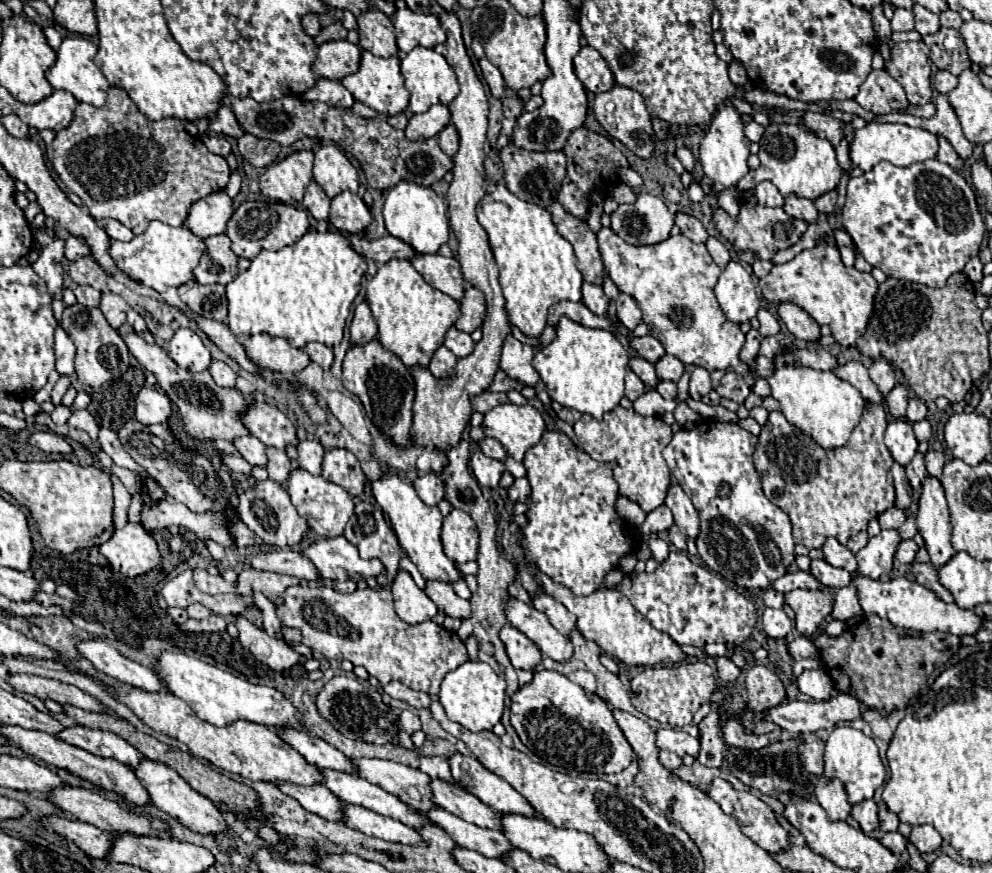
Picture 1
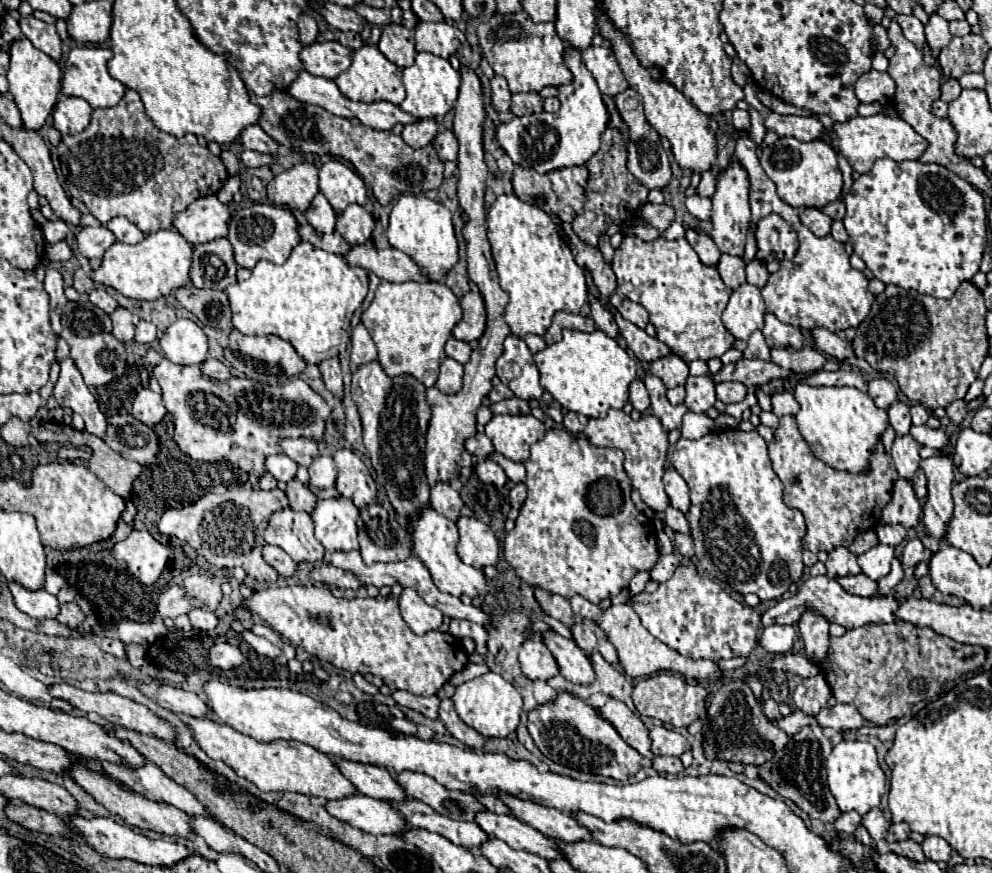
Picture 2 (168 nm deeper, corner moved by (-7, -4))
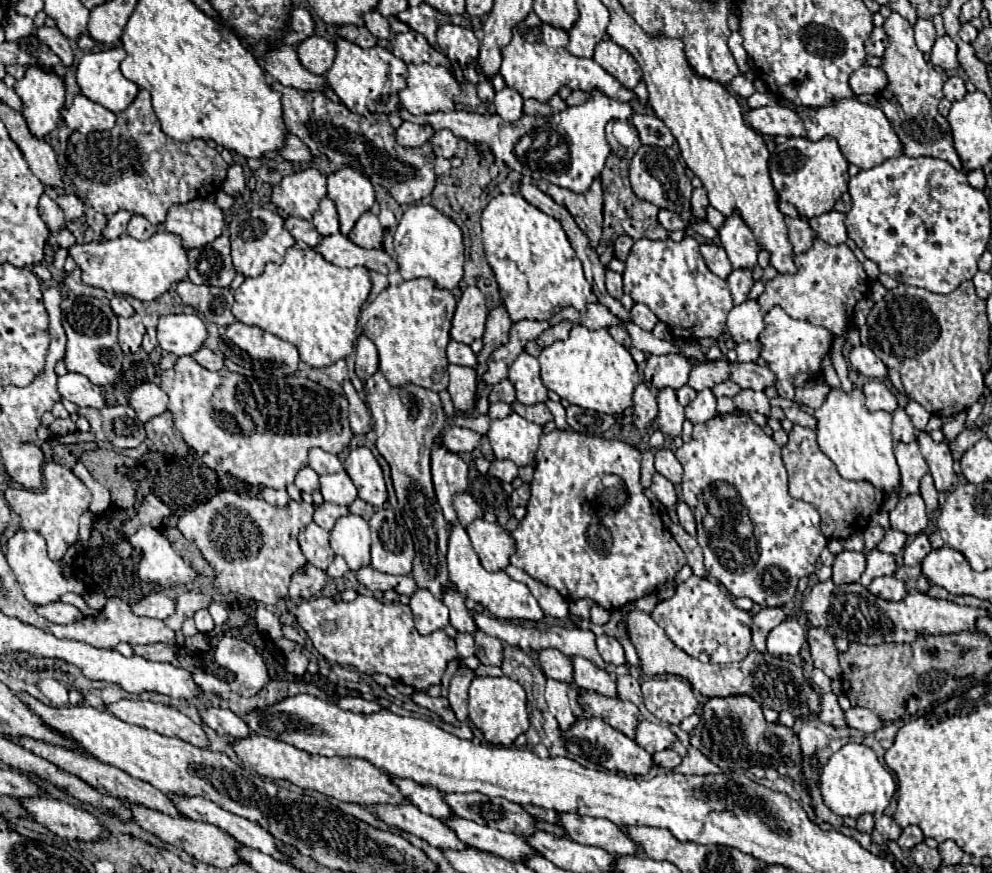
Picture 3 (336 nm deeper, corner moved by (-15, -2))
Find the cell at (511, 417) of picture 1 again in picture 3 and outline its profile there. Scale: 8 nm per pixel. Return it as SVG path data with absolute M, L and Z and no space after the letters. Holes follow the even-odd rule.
M513 412L503 420L491 420L487 438L493 446L495 458L507 458L517 466L527 466L533 462L541 434L543 428L539 424Z

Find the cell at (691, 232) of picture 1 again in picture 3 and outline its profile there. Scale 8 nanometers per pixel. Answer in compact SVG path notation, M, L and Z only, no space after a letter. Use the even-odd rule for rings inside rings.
M701 244L701 254L705 258L707 268L713 274L717 274L719 278L727 278L731 274L731 270L733 270L731 262L729 262L729 258L727 258L727 254L725 254L725 250L721 246L717 246L717 244Z

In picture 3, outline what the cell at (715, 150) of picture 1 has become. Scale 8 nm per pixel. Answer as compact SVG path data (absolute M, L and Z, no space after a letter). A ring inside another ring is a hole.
M741 214L727 216L719 230L721 246L725 248L733 268L753 268L757 264L757 242L751 228L743 222Z

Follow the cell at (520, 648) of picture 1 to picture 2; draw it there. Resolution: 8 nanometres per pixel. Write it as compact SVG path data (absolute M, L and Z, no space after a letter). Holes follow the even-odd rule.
M525 640L519 650L521 670L531 680L549 680L559 674L559 666L541 640Z

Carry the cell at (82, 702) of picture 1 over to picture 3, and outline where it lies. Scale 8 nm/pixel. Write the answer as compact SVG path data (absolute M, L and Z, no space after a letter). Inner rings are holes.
M119 700L107 706L109 712L121 718L123 722L137 724L159 734L181 738L199 748L205 748L209 744L201 726L171 706L155 704L149 700Z

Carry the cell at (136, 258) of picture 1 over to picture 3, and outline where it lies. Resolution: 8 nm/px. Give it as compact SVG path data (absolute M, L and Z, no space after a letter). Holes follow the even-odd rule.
M159 228L149 240L135 240L131 236L119 236L115 240L75 244L69 248L71 258L83 270L83 282L89 286L103 288L113 294L127 294L137 300L157 300L173 284L179 284L187 278L189 262L187 250L181 244L177 234L165 232Z

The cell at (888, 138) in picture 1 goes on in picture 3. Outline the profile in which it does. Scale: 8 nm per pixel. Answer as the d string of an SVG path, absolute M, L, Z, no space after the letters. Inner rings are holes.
M839 100L833 106L811 108L811 116L803 120L807 126L809 140L833 136L847 162L859 166L861 170L869 170L871 166L879 166L887 158L903 154L903 142L899 142L899 136L895 134L895 130L891 130L891 122L883 114L883 110L869 104L861 104L859 100Z

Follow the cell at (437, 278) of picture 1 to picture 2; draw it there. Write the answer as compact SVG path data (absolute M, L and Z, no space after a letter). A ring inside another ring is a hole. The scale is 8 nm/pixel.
M361 244L361 246L351 246L349 252L345 254L345 262L349 266L359 266L365 270L371 270L377 274L381 280L387 282L427 282L427 278L419 272L417 264L403 252L395 248L379 250L373 244Z

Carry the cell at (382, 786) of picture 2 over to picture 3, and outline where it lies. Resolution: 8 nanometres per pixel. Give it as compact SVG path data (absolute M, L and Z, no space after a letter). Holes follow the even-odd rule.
M391 778L391 782L395 782L399 790L403 790L407 802L419 806L419 810L423 810L425 814L431 814L433 818L447 818L453 814L453 810L443 802L441 792L433 786L419 786L417 782L403 778Z

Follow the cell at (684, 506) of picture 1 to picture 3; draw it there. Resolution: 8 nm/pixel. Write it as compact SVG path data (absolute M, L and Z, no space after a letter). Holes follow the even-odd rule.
M667 448L655 452L655 470L671 480L675 486L679 486L679 482L683 480L683 466L679 466L679 460Z

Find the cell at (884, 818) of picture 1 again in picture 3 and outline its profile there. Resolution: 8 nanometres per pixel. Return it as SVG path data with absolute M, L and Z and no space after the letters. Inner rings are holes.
M907 826L907 828L903 828L903 834L897 840L897 844L903 850L909 850L909 848L913 848L919 842L923 842L923 832L921 832L919 826Z

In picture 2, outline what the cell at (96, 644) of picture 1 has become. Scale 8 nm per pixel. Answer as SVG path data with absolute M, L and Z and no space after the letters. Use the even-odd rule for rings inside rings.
M153 682L153 684L137 684L137 688L159 702L163 708L173 710L175 714L191 716L191 718L209 718L209 706L193 692L185 692L181 688L173 688L171 684Z

